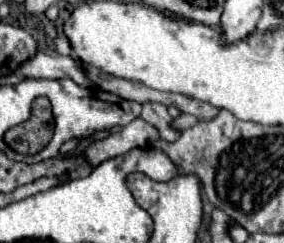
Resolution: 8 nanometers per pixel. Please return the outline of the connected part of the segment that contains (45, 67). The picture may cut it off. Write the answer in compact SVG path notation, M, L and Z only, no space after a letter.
M37 53L33 59L25 61L19 69L17 75L27 77L35 77L35 79L73 79L77 85L83 87L95 87L91 85L91 81L87 81L87 73L83 73L83 69L79 69L79 65L83 65L79 59L75 57L51 57L45 53Z

